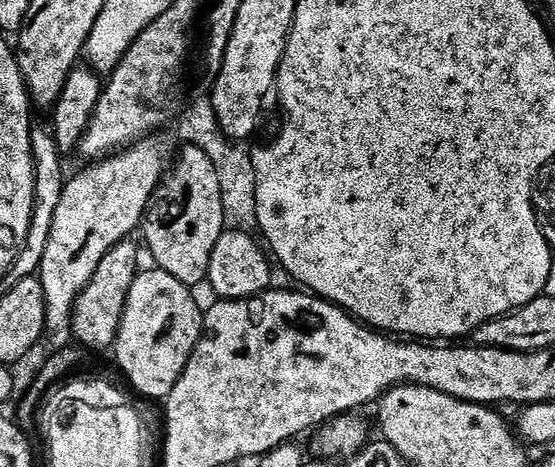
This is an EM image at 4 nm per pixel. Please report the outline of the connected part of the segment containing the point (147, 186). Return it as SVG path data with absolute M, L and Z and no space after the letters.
M162 136L144 138L101 160L91 161L87 170L80 171L63 185L40 271L47 299L70 300L81 294L92 280L100 260L141 227L150 195L167 173L175 153L172 143L158 137Z

